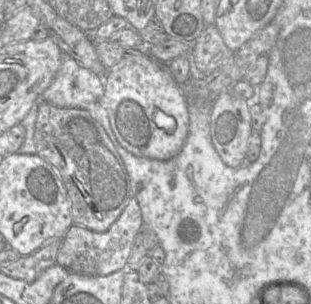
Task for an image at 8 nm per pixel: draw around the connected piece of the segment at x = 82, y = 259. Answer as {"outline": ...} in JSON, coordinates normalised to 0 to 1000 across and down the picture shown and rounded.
{"outline":[[[421,648],[379,720],[331,766],[302,763],[260,740],[232,740],[199,789],[180,868],[225,891],[293,908],[341,908],[405,888],[434,780],[460,747],[444,661],[434,648]]]}

